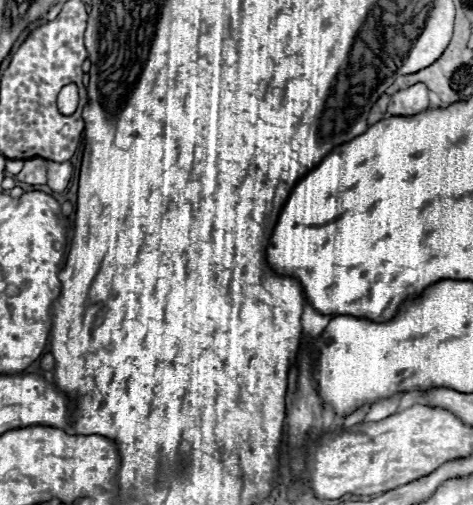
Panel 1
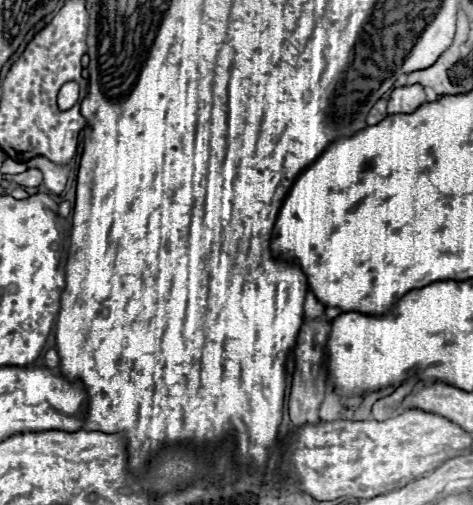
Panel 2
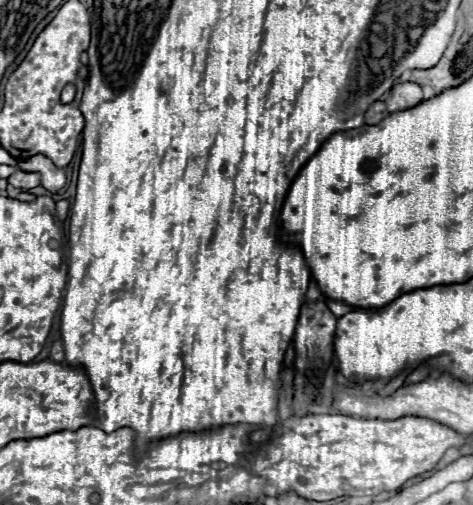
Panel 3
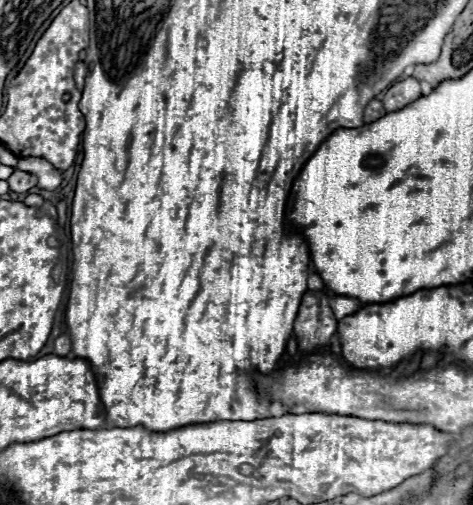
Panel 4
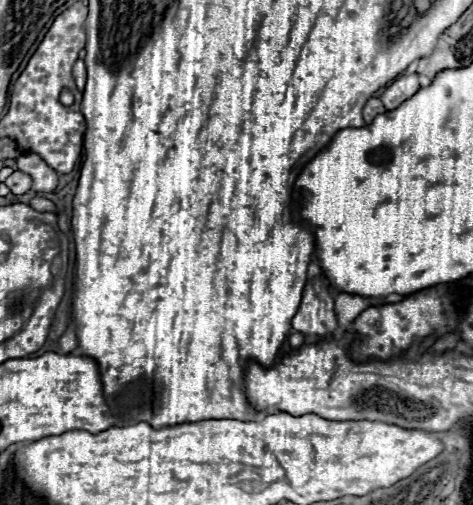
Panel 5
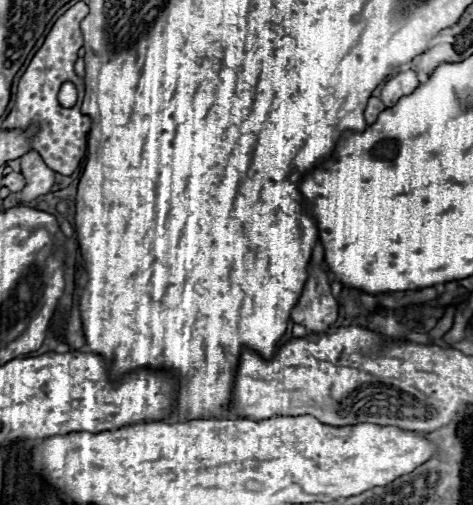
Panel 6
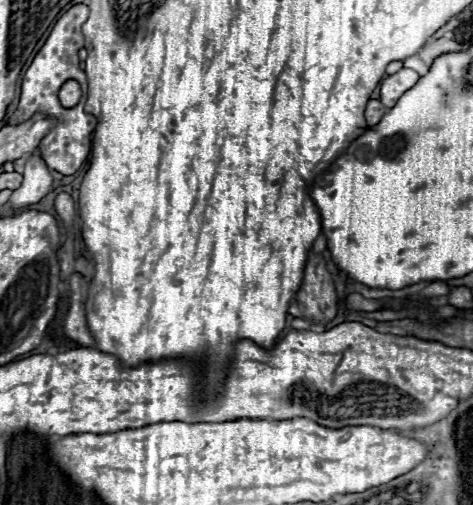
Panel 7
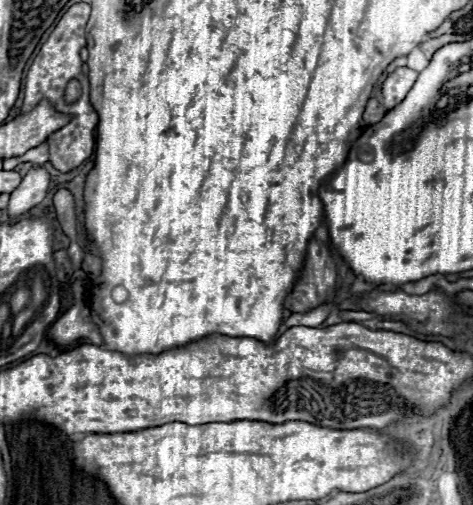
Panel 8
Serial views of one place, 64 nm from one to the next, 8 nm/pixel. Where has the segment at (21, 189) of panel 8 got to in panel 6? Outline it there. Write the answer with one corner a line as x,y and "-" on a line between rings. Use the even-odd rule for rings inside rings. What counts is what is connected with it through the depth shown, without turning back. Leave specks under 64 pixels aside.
34,150
22,156
22,174
26,178
26,186
14,194
14,200
18,202
32,202
48,194
54,186
54,172
44,164
44,160

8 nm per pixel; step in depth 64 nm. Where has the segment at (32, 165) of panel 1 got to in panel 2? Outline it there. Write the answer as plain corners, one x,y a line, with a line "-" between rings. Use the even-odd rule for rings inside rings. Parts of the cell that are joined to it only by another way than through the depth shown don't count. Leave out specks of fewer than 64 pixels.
30,168
22,174
14,174
10,176
12,182
16,182
18,186
28,186
28,188
34,188
34,186
40,186
42,184
42,172
38,172
38,168

